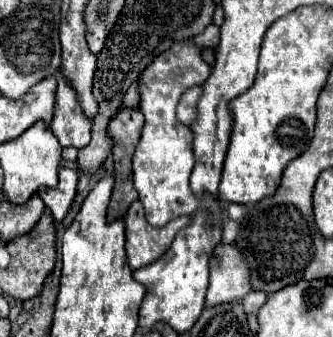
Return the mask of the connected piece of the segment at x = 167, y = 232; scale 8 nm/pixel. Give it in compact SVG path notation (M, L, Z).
M135 201L125 215L125 231L127 231L127 261L133 269L141 269L165 255L171 247L175 235L191 223L189 217L177 217L165 227L157 229L147 223L143 205Z

